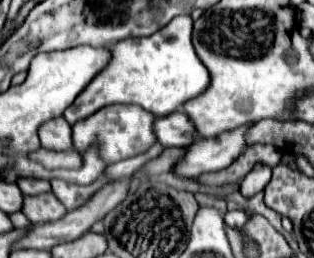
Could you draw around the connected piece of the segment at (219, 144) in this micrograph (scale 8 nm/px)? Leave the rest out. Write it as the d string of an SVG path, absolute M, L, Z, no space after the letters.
M237 127L237 131L225 131L225 135L215 135L213 139L197 139L187 147L187 155L175 167L175 173L183 177L199 177L207 171L229 167L247 149L245 131L249 131L249 127Z

